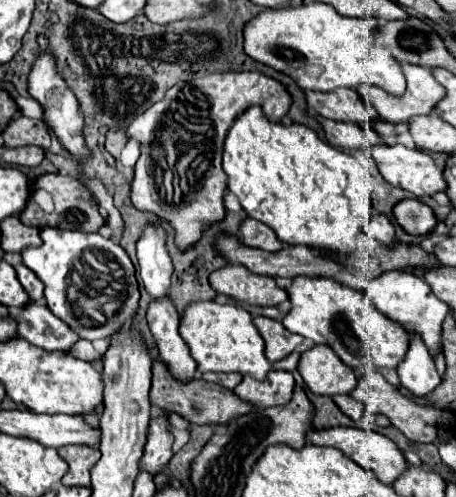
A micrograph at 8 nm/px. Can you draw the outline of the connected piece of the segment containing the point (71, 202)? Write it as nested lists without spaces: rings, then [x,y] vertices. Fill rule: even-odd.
[[[46,173],[40,175],[34,183],[32,189],[44,189],[52,195],[54,199],[54,213],[44,213],[34,201],[28,201],[26,207],[20,211],[18,219],[24,225],[32,225],[32,227],[58,227],[58,229],[70,229],[70,231],[86,231],[86,233],[96,233],[102,225],[104,225],[104,217],[98,211],[98,203],[96,201],[86,201],[86,197],[82,197],[82,183],[76,177],[70,175],[60,175],[60,173]]]

